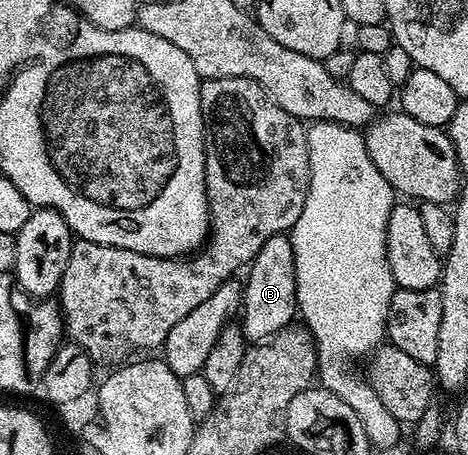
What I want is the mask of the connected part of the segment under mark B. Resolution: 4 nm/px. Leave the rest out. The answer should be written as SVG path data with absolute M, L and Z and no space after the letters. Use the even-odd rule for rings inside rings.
M288 234L267 237L263 249L255 253L247 268L249 276L243 279L243 294L239 308L241 334L250 344L256 345L290 326L298 314L297 278L293 240Z

